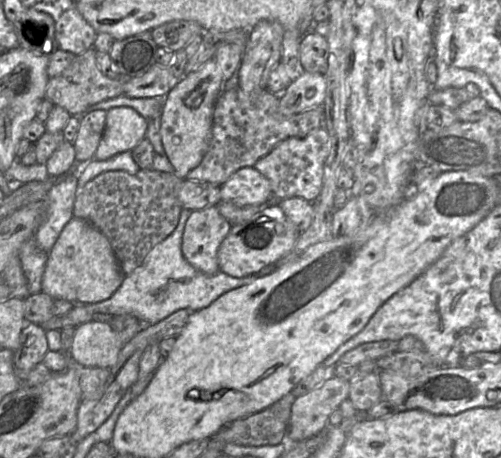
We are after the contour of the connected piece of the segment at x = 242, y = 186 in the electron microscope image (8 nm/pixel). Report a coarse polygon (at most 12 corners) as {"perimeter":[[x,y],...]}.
{"perimeter":[[254,166],[220,186],[221,202],[263,207],[270,182]]}

